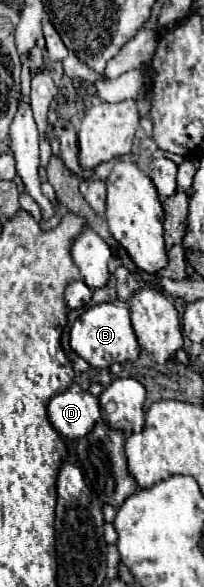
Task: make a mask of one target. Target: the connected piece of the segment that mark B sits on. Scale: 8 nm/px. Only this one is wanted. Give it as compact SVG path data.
M119 303L93 305L83 315L79 315L73 327L69 329L69 345L79 357L83 357L89 365L99 369L107 369L113 363L135 361L139 357L139 343L131 325L129 307Z

